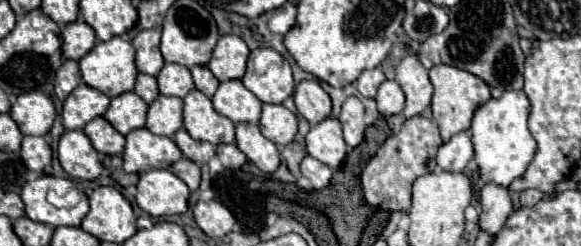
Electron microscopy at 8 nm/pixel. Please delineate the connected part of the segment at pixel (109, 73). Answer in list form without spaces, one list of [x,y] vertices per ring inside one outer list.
[[[115,36],[107,42],[97,42],[81,60],[79,60],[81,78],[87,86],[115,98],[123,92],[133,90],[137,68],[135,68],[135,50],[131,42]]]

